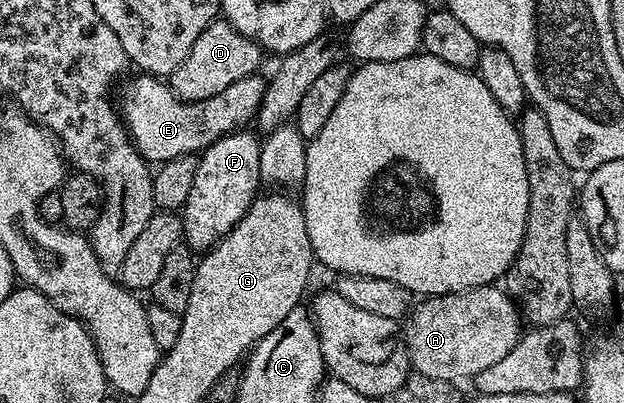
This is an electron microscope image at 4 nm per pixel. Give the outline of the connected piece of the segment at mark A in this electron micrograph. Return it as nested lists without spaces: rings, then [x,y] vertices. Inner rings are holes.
[[[494,284],[444,293],[443,296],[420,301],[408,314],[403,336],[410,366],[414,372],[428,378],[454,383],[476,378],[480,371],[499,363],[515,347],[523,332],[518,304],[504,288]]]

